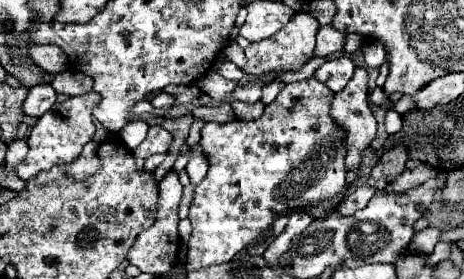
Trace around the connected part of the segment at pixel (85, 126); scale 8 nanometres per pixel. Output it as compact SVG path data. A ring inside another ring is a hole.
M86 93L80 97L70 97L64 103L54 103L54 107L50 111L46 111L38 123L30 129L28 135L28 145L30 151L26 155L26 159L18 165L16 175L24 181L32 179L34 175L38 175L44 169L50 169L56 163L70 163L74 161L74 155L78 155L78 151L82 151L82 147L92 141L94 137L94 121L92 121L92 109L100 103L100 95L98 93Z

